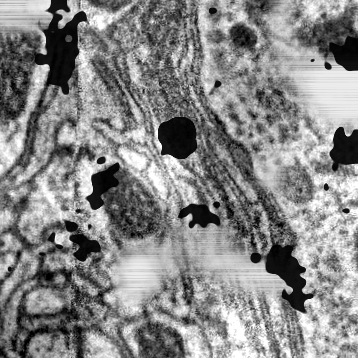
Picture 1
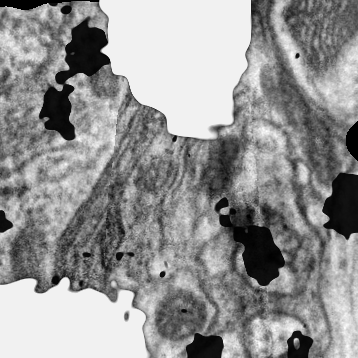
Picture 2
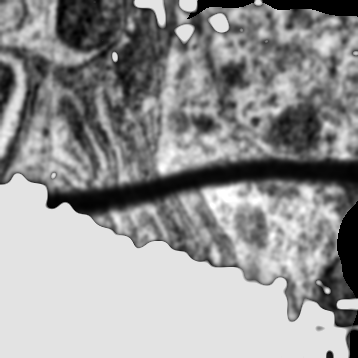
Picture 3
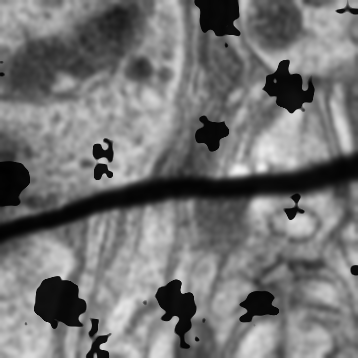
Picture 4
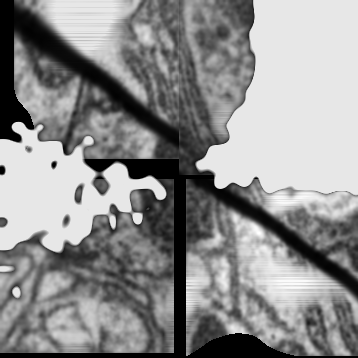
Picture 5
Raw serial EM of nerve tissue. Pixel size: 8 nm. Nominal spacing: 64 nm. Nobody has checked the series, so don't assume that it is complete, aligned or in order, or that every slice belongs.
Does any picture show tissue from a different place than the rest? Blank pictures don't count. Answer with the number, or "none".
none

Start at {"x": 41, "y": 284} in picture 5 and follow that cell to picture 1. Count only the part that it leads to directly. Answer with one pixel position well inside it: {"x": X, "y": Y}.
{"x": 39, "y": 302}

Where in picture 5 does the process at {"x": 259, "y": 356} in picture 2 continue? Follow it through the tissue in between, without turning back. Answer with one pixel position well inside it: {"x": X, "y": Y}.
{"x": 60, "y": 326}

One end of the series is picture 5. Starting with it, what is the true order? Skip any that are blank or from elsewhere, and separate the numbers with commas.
5, 4, 1, 3, 2

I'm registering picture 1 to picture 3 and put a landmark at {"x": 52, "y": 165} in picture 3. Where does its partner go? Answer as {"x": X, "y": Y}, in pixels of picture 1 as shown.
{"x": 82, "y": 115}

